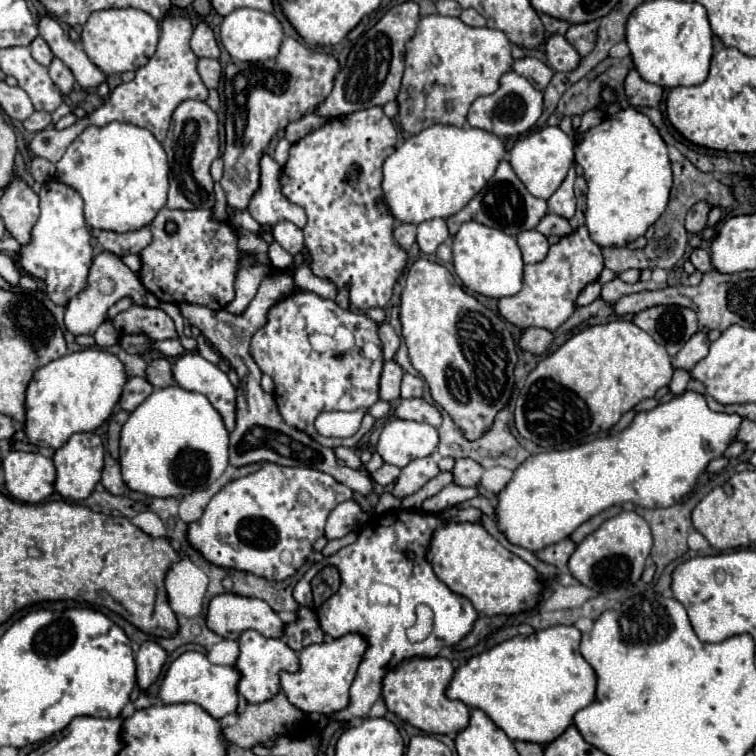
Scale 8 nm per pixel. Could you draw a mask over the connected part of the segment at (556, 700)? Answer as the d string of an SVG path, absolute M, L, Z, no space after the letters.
M551 626L531 636L515 636L511 640L505 640L495 648L473 656L471 660L467 660L467 664L457 668L447 688L447 696L451 700L461 700L469 708L479 708L487 712L487 716L511 740L549 744L573 724L573 716L577 710L595 702L597 676L591 664L581 656L579 642L581 632L575 626Z

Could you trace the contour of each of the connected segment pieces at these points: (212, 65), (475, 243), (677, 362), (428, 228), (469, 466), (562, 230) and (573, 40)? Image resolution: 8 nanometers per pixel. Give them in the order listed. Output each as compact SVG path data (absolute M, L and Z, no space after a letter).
M201 58L199 60L199 76L207 88L217 88L221 80L221 64L213 58Z
M475 220L465 222L457 236L453 238L453 264L455 272L461 278L463 286L469 292L487 296L487 298L505 298L515 296L523 284L523 260L517 240L507 236L497 228L487 228Z
M697 332L689 338L689 342L673 358L673 368L691 370L699 360L707 356L707 352L709 352L709 338L705 332Z
M443 218L425 220L417 226L417 244L425 254L435 254L437 246L445 240L449 240L449 230Z
M461 458L461 460L457 460L457 464L453 468L455 484L459 484L459 486L477 486L483 472L485 472L485 468L479 462L475 462L471 458Z
M545 214L545 218L537 224L535 228L537 232L541 232L543 236L551 236L551 234L559 234L559 236L569 236L573 232L573 228L569 226L569 222L561 216L555 216L555 214Z
M585 22L585 24L573 24L565 32L565 38L569 44L581 54L587 56L595 48L595 38L597 38L597 24L595 22Z

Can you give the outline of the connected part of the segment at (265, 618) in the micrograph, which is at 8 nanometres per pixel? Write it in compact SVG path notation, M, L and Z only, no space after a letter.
M227 592L209 602L207 626L215 634L231 640L237 640L245 630L251 628L267 638L281 638L285 622L267 602Z

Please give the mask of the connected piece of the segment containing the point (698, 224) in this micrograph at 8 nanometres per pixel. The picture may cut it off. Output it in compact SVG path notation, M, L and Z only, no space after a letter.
M697 202L697 204L689 210L689 214L687 214L687 220L685 220L687 232L691 232L691 234L701 232L701 230L705 228L705 224L707 224L707 214L709 214L709 210L711 210L711 206L709 206L707 202Z

